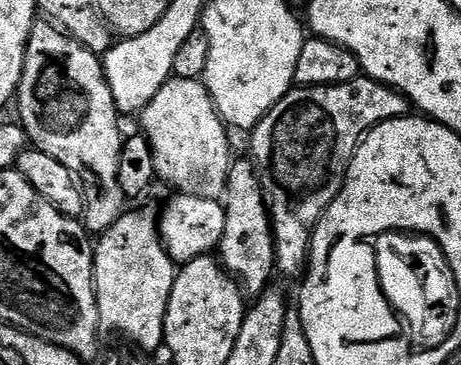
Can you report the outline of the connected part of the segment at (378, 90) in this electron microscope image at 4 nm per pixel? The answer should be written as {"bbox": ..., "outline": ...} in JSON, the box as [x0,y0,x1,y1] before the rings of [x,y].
{"bbox":[250,75,413,278],"outline":[[[360,75],[349,83],[340,85],[308,85],[292,88],[269,110],[254,129],[250,130],[251,154],[255,172],[259,175],[259,186],[267,198],[271,215],[271,228],[275,231],[275,259],[278,272],[287,277],[302,278],[310,258],[311,237],[327,208],[343,190],[343,178],[360,141],[383,121],[406,117],[413,106],[402,93],[374,81],[372,77]]]}

